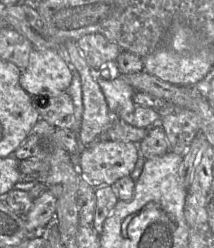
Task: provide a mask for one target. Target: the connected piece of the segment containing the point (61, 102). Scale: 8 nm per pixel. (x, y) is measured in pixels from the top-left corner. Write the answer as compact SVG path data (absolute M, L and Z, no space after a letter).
M61 92L57 95L54 95L50 98L42 96L42 99L39 102L36 102L40 118L47 121L49 124L55 128L61 129L70 129L74 131L74 105L71 96L68 92Z

